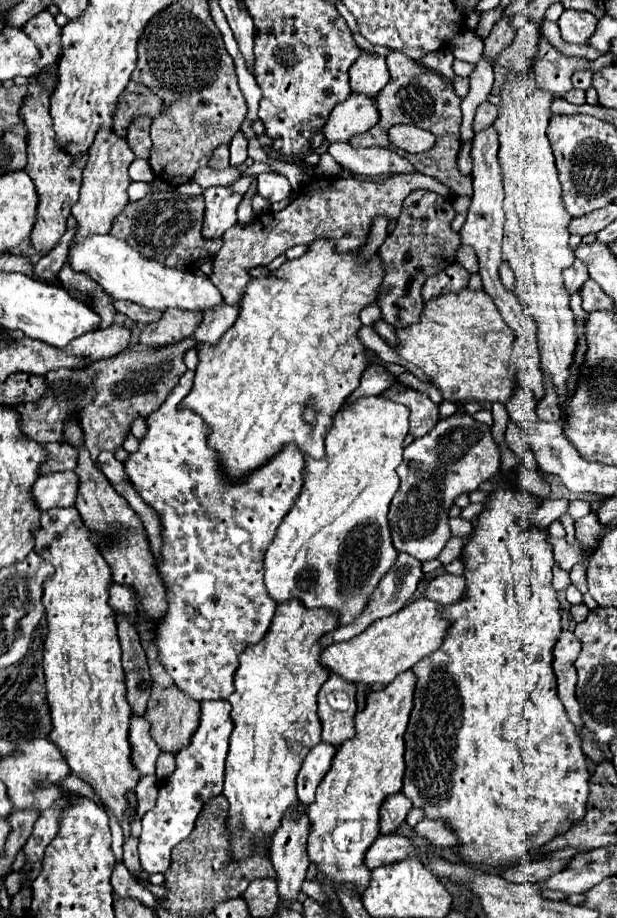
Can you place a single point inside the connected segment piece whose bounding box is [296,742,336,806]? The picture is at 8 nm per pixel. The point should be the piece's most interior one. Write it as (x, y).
(317, 763)

